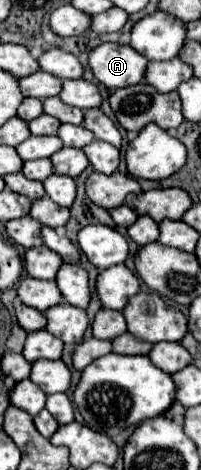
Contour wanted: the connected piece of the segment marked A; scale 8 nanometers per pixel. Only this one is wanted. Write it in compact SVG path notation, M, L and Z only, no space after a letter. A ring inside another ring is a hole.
M100 44L96 46L88 56L90 68L94 76L108 88L128 88L134 84L140 84L146 74L148 60L124 44Z

